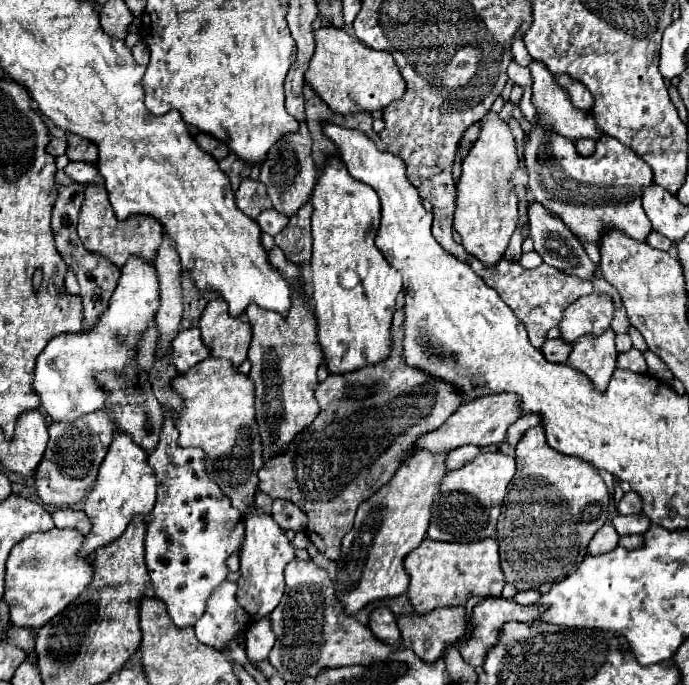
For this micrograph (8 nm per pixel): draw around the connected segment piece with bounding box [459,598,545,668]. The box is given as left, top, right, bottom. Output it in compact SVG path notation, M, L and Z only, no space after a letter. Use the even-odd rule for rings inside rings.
M487 598L473 610L473 632L471 638L459 648L465 662L473 668L481 666L487 650L499 640L499 628L505 622L525 622L531 624L543 612L543 606L519 606L511 598Z

